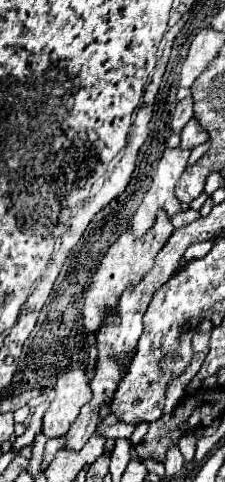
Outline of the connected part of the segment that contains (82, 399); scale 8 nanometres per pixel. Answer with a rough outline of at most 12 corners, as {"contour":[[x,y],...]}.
{"contour":[[83,370],[65,372],[43,416],[43,434],[69,432],[91,400]]}

